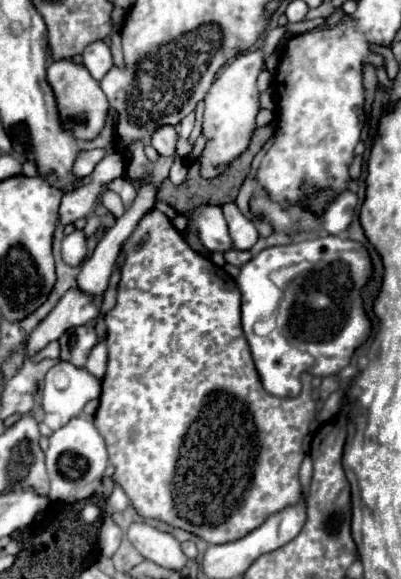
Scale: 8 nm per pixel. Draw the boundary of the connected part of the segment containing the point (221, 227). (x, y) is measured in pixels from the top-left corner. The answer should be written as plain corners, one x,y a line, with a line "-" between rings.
199,204
199,206
191,208
185,214
185,218
187,218
187,226
181,232
183,236
187,236
189,232
195,232
199,236
199,242
209,252
225,252
231,248
227,222
225,222
219,206

